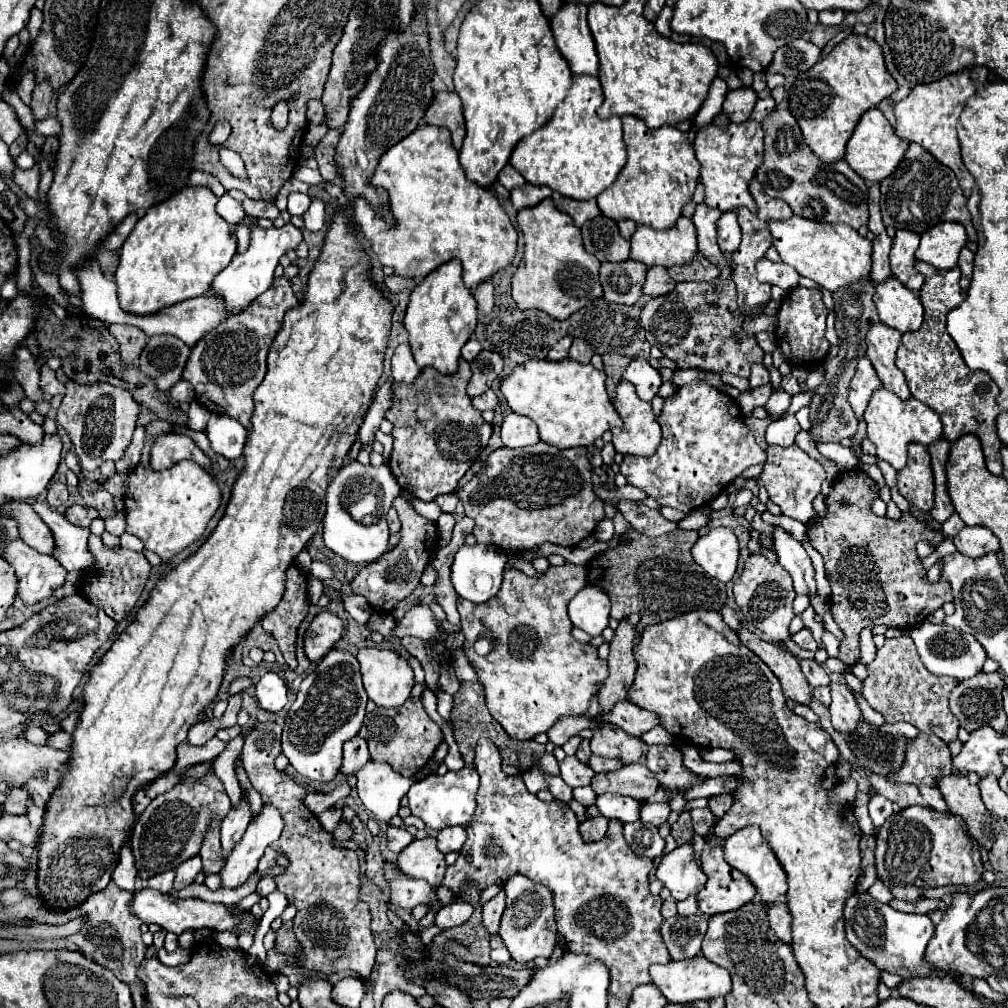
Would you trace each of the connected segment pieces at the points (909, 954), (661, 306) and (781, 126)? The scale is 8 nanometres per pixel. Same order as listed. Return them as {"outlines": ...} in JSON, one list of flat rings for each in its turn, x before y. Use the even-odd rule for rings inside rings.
{"outlines":[[[867,891,853,893,845,901,845,931,847,941,859,949,865,957,875,961,881,971,893,971,903,977,925,977,933,975,933,969,923,963,923,953,933,935,933,923,927,915,913,915,895,911,891,905,885,905,871,897]],[[721,279,709,283,687,281,677,283,667,295,651,299,641,309,641,323,647,341,663,351,663,355,677,363,679,369,707,369,717,373,733,373,749,377,753,363,763,363,763,351,757,339,741,329,741,311,737,307,737,293,733,283,725,285]],[[773,109,763,121,765,131,765,161,757,169,757,179,769,197,789,203,795,215,825,221,845,223,853,229,867,225,867,183,841,159,837,163,821,163,801,137,801,129,789,109]]]}

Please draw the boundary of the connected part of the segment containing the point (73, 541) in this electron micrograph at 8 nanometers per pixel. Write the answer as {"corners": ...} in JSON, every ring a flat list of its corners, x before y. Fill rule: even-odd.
{"corners":[[33,503,35,513,49,525,55,537,55,559,65,565,67,571,85,571,91,563,95,563,93,553,87,549,89,529,75,527,73,523,65,521,65,517,45,503]]}

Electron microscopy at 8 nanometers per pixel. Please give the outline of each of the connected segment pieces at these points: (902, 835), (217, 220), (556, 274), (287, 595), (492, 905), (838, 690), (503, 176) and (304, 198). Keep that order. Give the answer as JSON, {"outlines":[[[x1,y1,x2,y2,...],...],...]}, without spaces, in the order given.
{"outlines":[[[907,807,883,823,877,835,875,867,895,899,903,901,917,901,931,887,971,887,981,881,985,871,979,845,967,833,965,821,953,813,939,813,927,807]],[[189,187,185,193,177,193,177,197,169,197,165,205,153,207,146,211,145,217,141,217,127,237,127,241,121,247,121,257,115,273,117,283,117,297,123,311,131,315,151,315,165,307,171,307,179,301,203,295,217,273,229,265,229,261,235,255,237,241,231,235,231,227,223,221,223,217,215,211,217,197,205,189,205,187]],[[551,199,533,209,521,209,517,225,525,237,525,255,511,283,511,295,519,309,541,309,553,319,567,319,587,303,603,297,599,259,585,251,581,229,573,225,571,217,555,209]],[[291,563,285,573,283,599,271,613,267,613,263,617,263,629,277,639,277,643,285,655,285,663,291,669,297,667,297,661,295,661,297,627,305,619,307,609,309,609,307,577,295,563]],[[503,891,483,905,483,927,491,935,499,935,499,923,501,923,503,911,505,911,505,893]],[[831,681,831,721,833,727,843,735,853,735,863,719,859,703,843,681]],[[505,165,503,171,499,173,499,183,501,183,505,189,515,189,515,187,525,185,525,179,523,179,523,175,517,173,511,165]],[[291,193,289,195,289,203,287,203,287,211,291,215,303,215,311,205,311,195,307,193]]]}

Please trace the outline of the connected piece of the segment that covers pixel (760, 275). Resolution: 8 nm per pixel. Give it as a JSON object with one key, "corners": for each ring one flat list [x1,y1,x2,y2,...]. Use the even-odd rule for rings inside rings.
{"corners":[[761,259,757,263,757,279,761,283,779,285,781,289,793,289,799,285,801,275,787,263,773,263,769,259]]}

